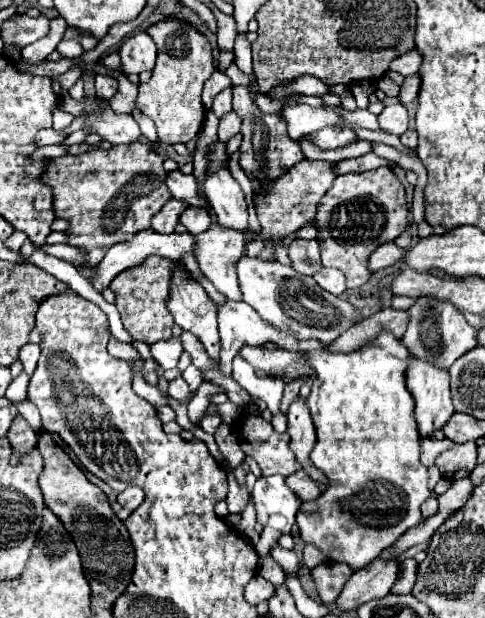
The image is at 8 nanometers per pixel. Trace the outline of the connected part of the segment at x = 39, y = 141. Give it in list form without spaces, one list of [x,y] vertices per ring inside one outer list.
[[[53,128],[40,130],[36,137],[35,143],[38,147],[46,145],[58,145],[64,140],[64,137]]]

